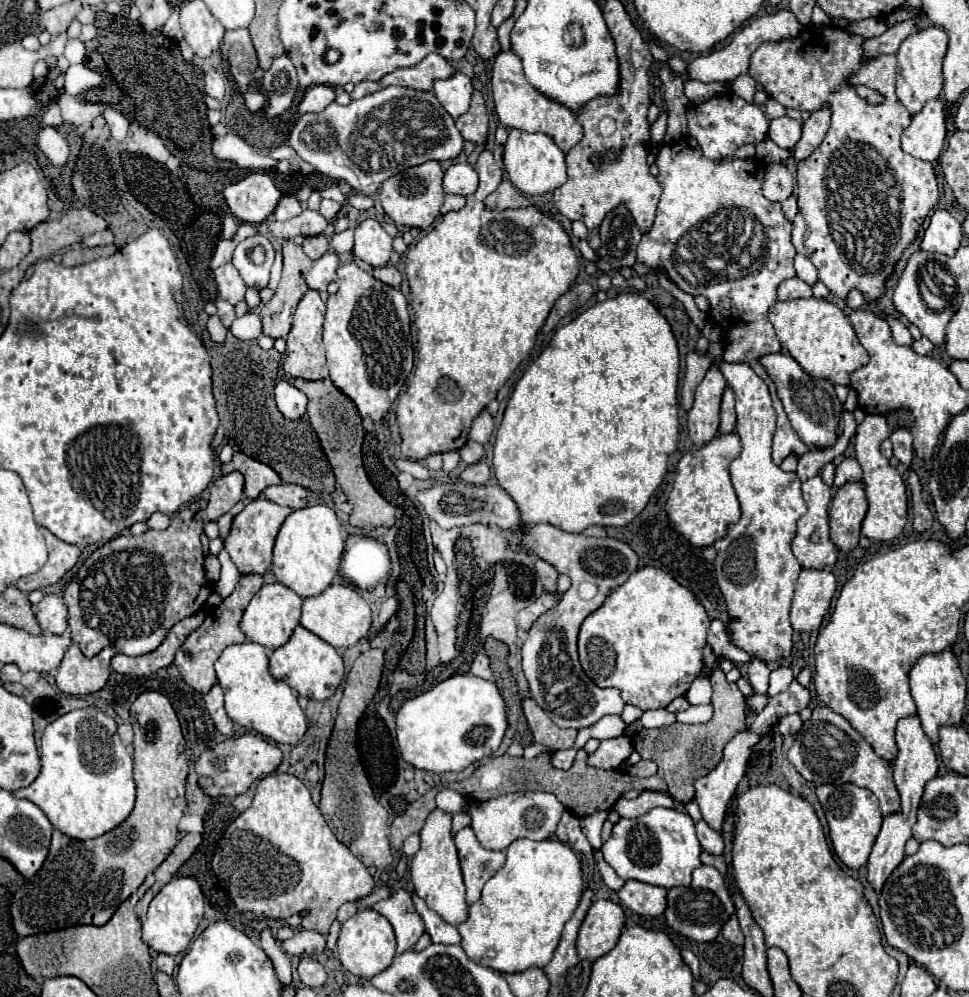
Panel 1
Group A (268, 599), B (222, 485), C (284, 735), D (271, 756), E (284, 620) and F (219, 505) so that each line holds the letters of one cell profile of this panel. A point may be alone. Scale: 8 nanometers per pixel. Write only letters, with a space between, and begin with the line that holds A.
A E
B F
C
D

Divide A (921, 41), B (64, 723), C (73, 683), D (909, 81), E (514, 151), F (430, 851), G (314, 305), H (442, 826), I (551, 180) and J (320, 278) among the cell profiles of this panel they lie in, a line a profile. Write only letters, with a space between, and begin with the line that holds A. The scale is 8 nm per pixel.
A D
B
C
E I
F H
G
J

